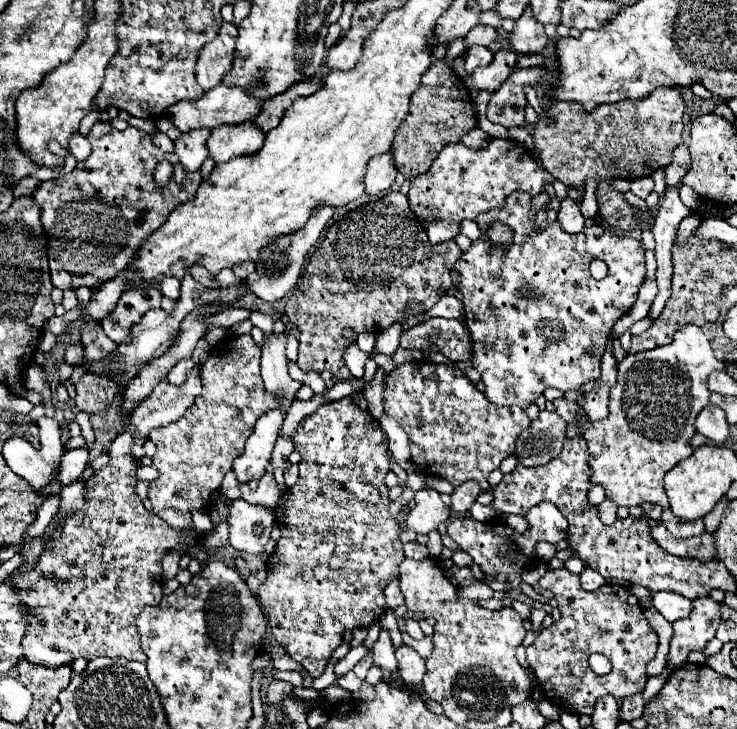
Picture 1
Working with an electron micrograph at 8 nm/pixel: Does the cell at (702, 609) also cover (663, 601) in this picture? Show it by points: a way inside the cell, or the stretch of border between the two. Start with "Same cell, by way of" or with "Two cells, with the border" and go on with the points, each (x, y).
Two cells, with the border (672, 623), (676, 622), (677, 620), (682, 620), (683, 618), (689, 616), (691, 610), (693, 609), (693, 600)

